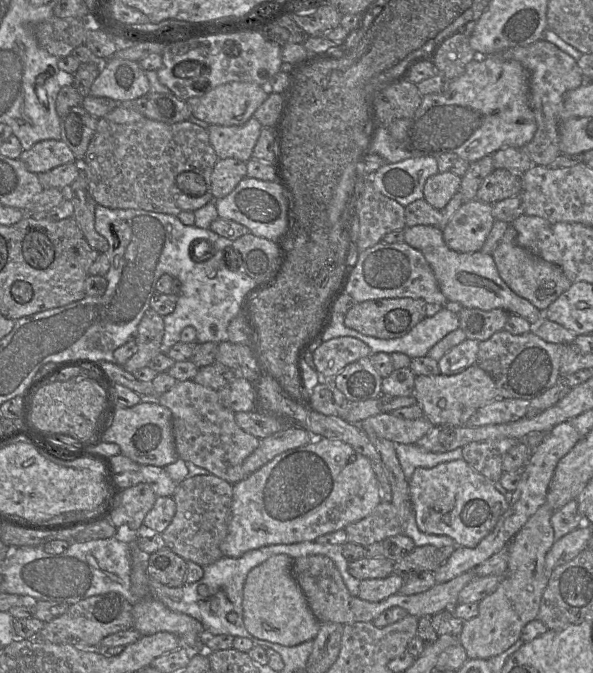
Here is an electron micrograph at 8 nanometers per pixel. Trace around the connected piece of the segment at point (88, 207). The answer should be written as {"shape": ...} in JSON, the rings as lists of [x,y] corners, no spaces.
{"shape":[[[83,173],[76,178],[68,190],[65,199],[70,200],[74,207],[73,218],[82,231],[91,248],[99,253],[107,252],[108,241],[95,229],[96,201],[89,192],[87,178]]]}

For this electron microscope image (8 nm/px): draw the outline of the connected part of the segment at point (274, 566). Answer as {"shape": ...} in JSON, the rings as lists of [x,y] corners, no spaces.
{"shape":[[[278,554],[249,571],[243,587],[242,607],[244,626],[253,637],[283,646],[296,646],[316,637],[320,622],[292,576],[292,564],[292,557]]]}

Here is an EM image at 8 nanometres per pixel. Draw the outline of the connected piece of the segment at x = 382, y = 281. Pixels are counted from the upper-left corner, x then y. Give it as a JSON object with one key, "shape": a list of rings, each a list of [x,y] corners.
{"shape":[[[380,241],[374,246],[360,251],[346,287],[346,293],[356,303],[385,298],[413,298],[445,307],[448,301],[441,292],[434,273],[423,254],[405,242],[385,243]]]}

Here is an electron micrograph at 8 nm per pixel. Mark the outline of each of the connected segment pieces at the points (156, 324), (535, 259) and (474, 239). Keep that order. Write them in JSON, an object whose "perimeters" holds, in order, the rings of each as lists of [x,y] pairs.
{"perimeters":[[[[152,309],[145,312],[134,337],[137,351],[123,365],[127,372],[134,373],[148,366],[161,353],[161,343],[164,335],[163,317]]],[[[509,225],[498,246],[492,253],[497,271],[501,279],[518,296],[528,300],[541,312],[554,302],[571,286],[572,282],[566,277],[563,270],[551,262],[529,252],[517,244],[517,231]]],[[[476,198],[464,202],[443,229],[445,244],[460,253],[480,251],[495,221],[492,208]]]]}

